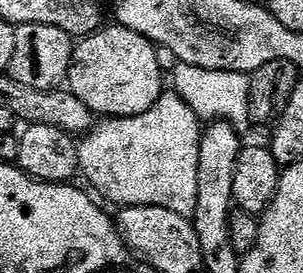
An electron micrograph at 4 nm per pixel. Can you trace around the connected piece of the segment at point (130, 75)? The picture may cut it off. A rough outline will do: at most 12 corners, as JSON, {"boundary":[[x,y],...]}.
{"boundary":[[119,23],[73,48],[67,88],[101,118],[166,89],[157,46]]}

